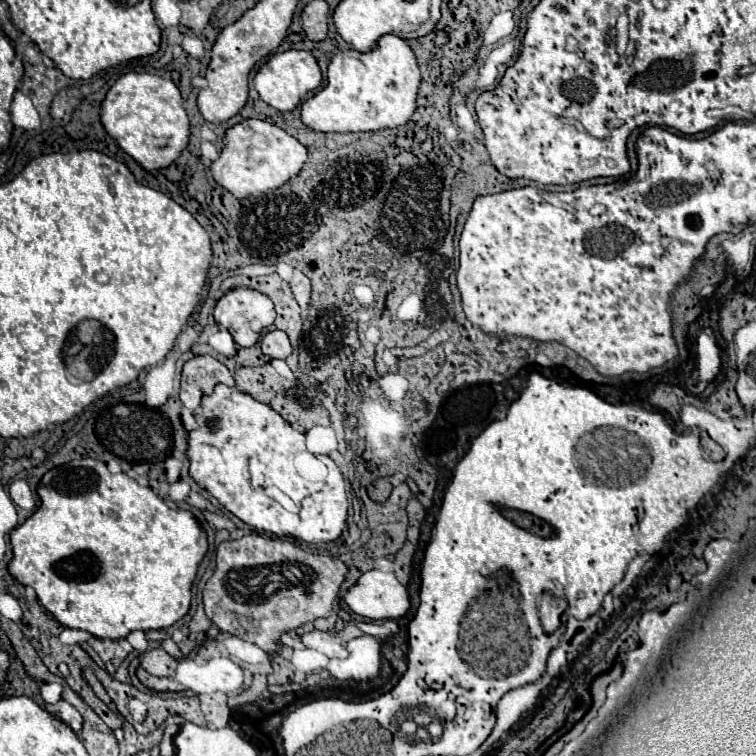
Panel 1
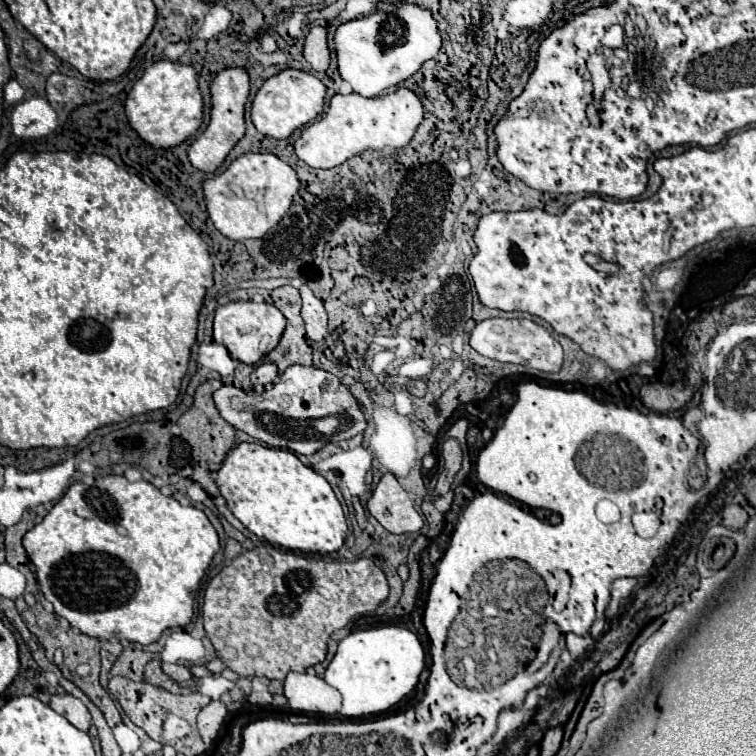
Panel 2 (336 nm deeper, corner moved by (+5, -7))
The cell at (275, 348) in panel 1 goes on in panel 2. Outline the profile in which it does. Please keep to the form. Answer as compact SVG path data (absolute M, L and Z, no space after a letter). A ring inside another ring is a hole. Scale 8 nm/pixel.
M263 363L263 365L255 367L255 371L251 373L253 385L269 385L275 381L277 381L277 367L273 363Z

